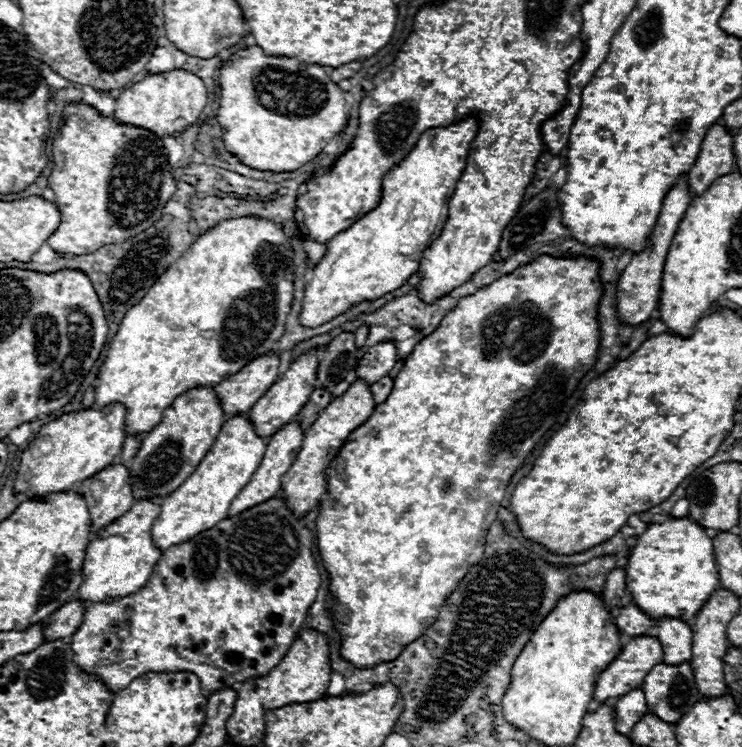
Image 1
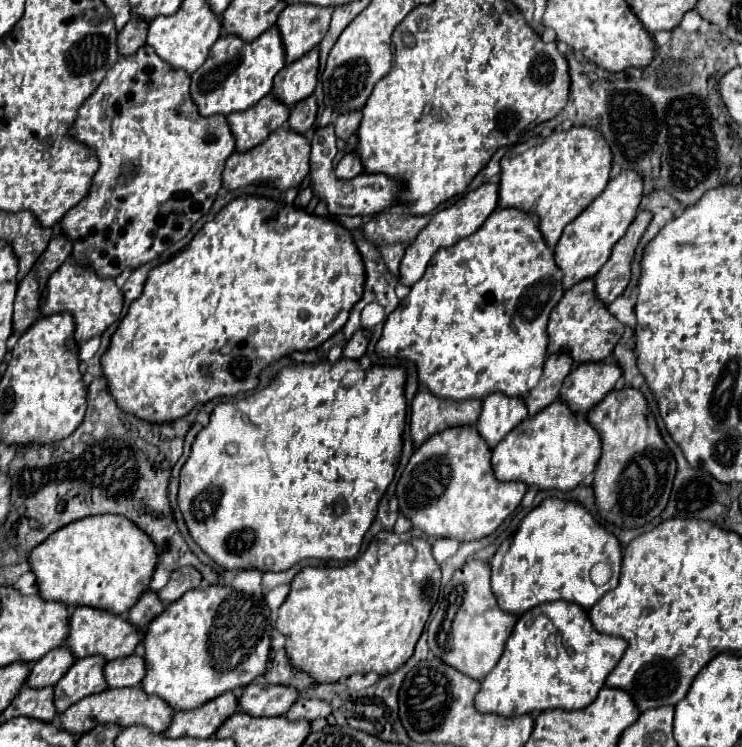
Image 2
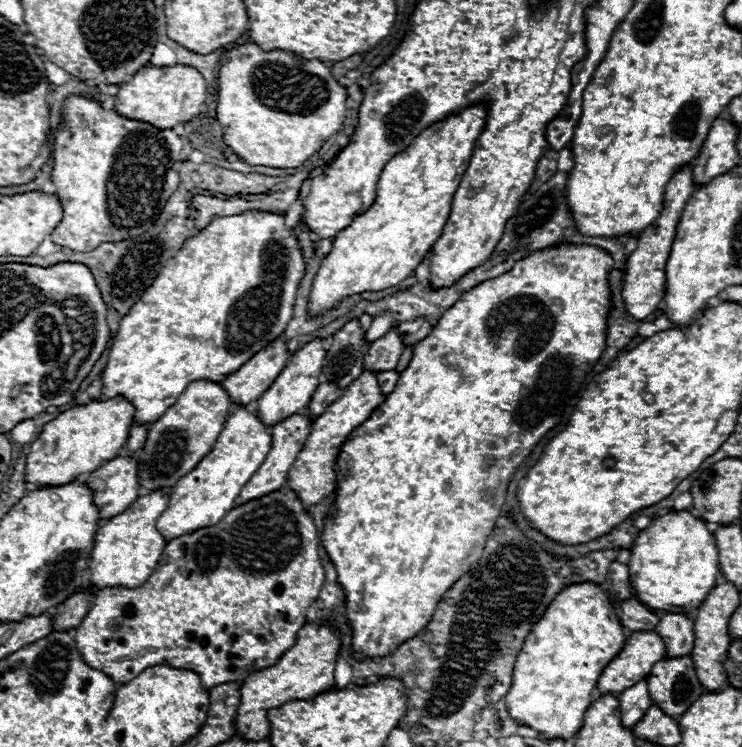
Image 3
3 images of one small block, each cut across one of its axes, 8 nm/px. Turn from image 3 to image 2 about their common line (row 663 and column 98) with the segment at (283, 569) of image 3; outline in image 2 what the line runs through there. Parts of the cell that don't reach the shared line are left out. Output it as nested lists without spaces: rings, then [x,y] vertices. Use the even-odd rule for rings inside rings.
[[[142,46],[136,54],[132,56],[122,56],[104,76],[104,80],[100,82],[100,86],[94,90],[94,94],[84,100],[84,104],[78,108],[78,116],[72,122],[72,138],[86,144],[88,148],[92,148],[98,156],[100,168],[92,178],[92,186],[88,190],[88,196],[84,198],[84,202],[80,202],[78,206],[74,206],[62,220],[60,220],[60,232],[72,242],[72,262],[78,266],[92,266],[92,270],[100,276],[100,278],[118,278],[126,268],[138,268],[142,264],[148,264],[152,260],[156,260],[170,244],[178,242],[180,238],[184,238],[188,234],[188,230],[192,228],[192,224],[196,224],[212,206],[212,202],[216,200],[216,194],[220,190],[220,182],[222,182],[222,170],[226,164],[226,158],[234,152],[234,138],[230,134],[228,122],[224,116],[208,116],[202,118],[196,110],[196,104],[190,98],[190,76],[186,72],[172,72],[168,68],[168,64],[164,64],[150,46]]]

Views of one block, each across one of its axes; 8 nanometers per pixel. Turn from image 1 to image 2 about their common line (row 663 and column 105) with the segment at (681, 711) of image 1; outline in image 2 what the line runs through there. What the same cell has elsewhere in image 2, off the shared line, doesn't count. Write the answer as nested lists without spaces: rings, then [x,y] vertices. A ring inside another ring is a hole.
[[[86,656],[70,666],[70,670],[54,686],[54,706],[58,714],[84,696],[106,690],[102,666],[104,658],[100,656]]]

